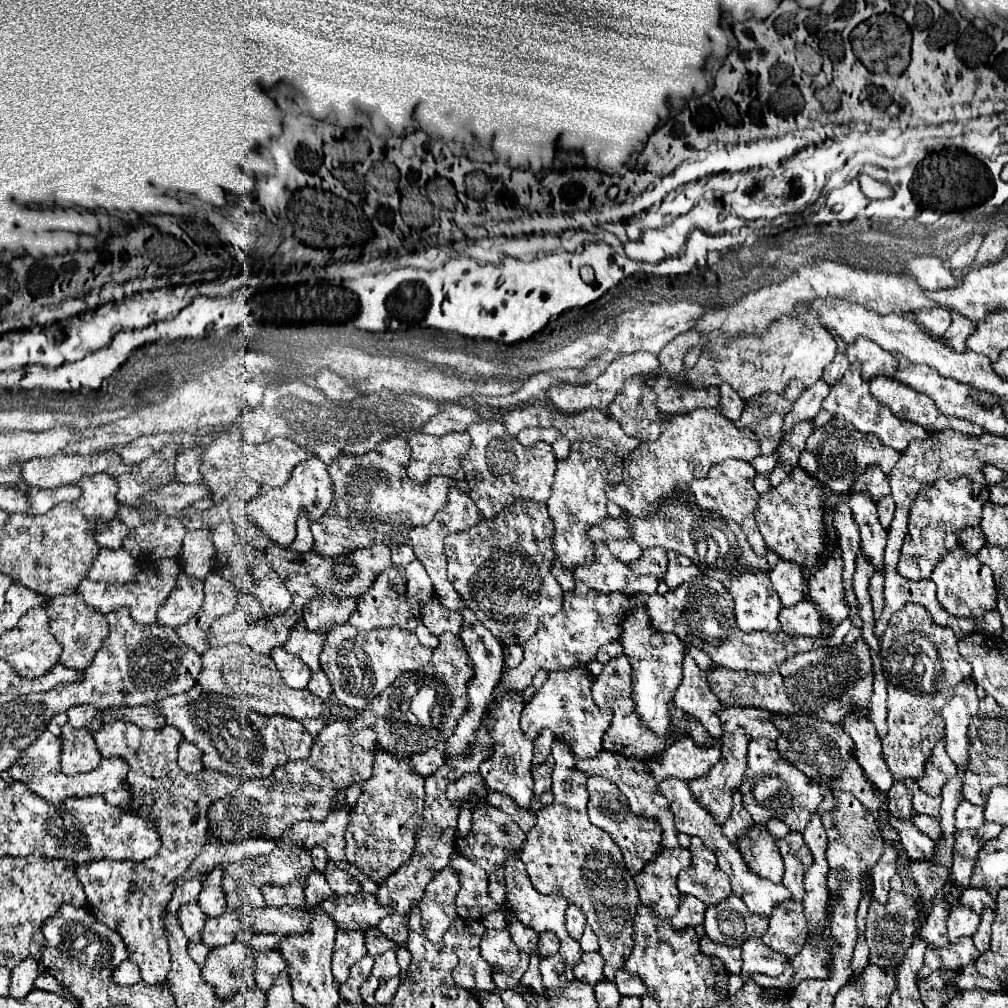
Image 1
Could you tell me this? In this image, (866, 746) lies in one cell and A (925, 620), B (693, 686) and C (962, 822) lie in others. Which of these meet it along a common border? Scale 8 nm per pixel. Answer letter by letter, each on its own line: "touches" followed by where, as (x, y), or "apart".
A: touches (885, 761)
B: apart
C: apart

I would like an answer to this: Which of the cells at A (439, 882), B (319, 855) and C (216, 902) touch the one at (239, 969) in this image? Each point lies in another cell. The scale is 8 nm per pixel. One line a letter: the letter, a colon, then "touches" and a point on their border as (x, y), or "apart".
A: apart
B: apart
C: apart

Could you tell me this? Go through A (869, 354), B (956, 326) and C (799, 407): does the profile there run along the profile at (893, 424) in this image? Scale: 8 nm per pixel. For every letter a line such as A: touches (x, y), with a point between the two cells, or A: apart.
A: touches (860, 371)
B: apart
C: touches (825, 397)

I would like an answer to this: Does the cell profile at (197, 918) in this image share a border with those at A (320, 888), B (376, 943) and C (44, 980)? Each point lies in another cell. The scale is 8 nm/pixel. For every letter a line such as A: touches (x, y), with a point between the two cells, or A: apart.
A: apart
B: apart
C: apart

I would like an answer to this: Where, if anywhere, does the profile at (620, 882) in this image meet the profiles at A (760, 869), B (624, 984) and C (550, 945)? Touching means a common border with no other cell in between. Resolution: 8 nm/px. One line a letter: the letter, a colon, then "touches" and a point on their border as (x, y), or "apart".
A: apart
B: touches (616, 972)
C: apart

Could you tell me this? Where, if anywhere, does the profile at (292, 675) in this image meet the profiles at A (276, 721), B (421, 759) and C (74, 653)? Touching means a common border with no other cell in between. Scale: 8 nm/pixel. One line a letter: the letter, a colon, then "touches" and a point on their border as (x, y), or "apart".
A: apart
B: apart
C: apart

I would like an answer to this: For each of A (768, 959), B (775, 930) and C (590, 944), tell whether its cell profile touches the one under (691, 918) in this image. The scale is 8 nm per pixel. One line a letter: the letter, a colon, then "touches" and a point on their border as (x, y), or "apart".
A: apart
B: apart
C: apart

